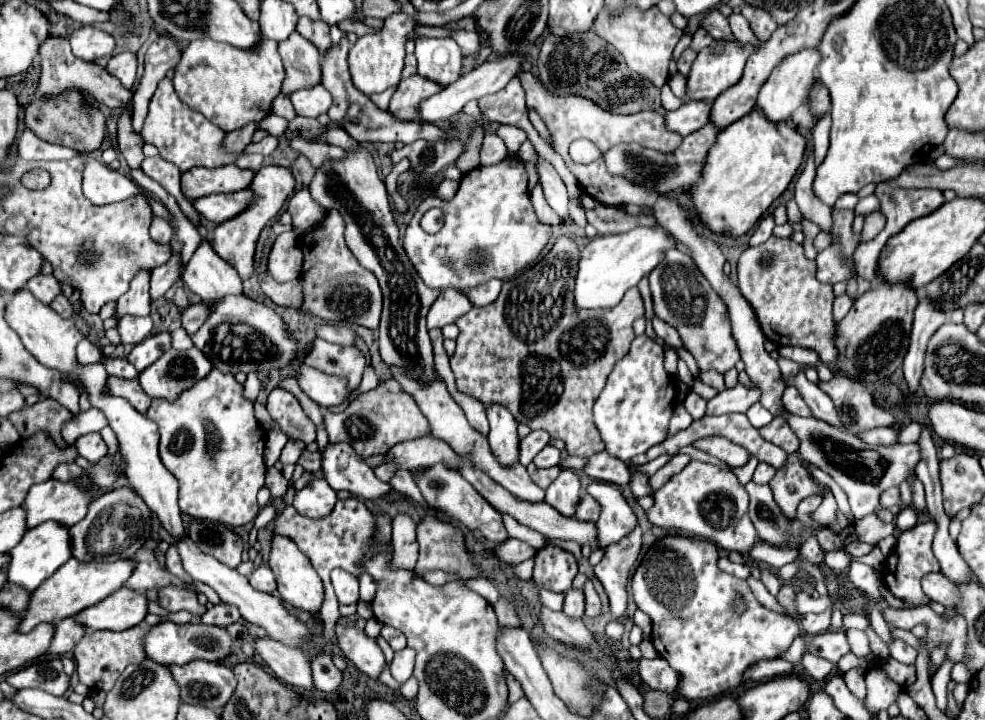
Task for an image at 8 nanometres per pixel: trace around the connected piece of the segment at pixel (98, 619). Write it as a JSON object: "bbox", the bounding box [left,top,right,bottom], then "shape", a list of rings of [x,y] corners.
{"bbox":[73,588,147,630],"shape":[[[121,588],[97,606],[89,610],[81,610],[81,614],[73,616],[77,622],[87,626],[89,630],[127,630],[137,626],[147,616],[147,596],[145,592],[137,592],[131,588]]]}

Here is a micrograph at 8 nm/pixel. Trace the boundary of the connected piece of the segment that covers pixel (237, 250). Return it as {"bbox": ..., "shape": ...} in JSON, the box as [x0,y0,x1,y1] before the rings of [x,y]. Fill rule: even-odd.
{"bbox":[213,166,295,280],"shape":[[[263,166],[255,174],[255,178],[249,186],[249,190],[253,194],[253,204],[249,204],[239,216],[215,226],[215,230],[213,230],[213,250],[239,272],[241,280],[249,280],[253,276],[253,258],[255,258],[255,248],[257,248],[259,234],[267,226],[267,222],[279,214],[285,200],[293,192],[293,186],[295,186],[295,178],[293,178],[289,168]]]}

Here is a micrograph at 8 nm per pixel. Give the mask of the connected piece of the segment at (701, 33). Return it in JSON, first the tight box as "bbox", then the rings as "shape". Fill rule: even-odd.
{"bbox":[691,30,713,52],"shape":[[[697,30],[695,34],[693,34],[693,42],[691,42],[691,48],[695,50],[695,52],[699,52],[701,48],[705,48],[705,46],[709,46],[713,42],[713,38],[709,38],[709,34],[705,34],[705,30]]]}

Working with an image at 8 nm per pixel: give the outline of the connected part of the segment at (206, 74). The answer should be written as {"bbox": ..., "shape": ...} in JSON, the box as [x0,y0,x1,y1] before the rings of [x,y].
{"bbox":[175,36,285,132],"shape":[[[207,36],[193,40],[187,44],[181,62],[175,66],[175,92],[181,102],[205,114],[205,118],[223,132],[233,132],[249,122],[259,122],[271,112],[271,102],[279,96],[285,80],[285,68],[277,46],[277,42],[265,36],[249,50],[215,42]]]}

